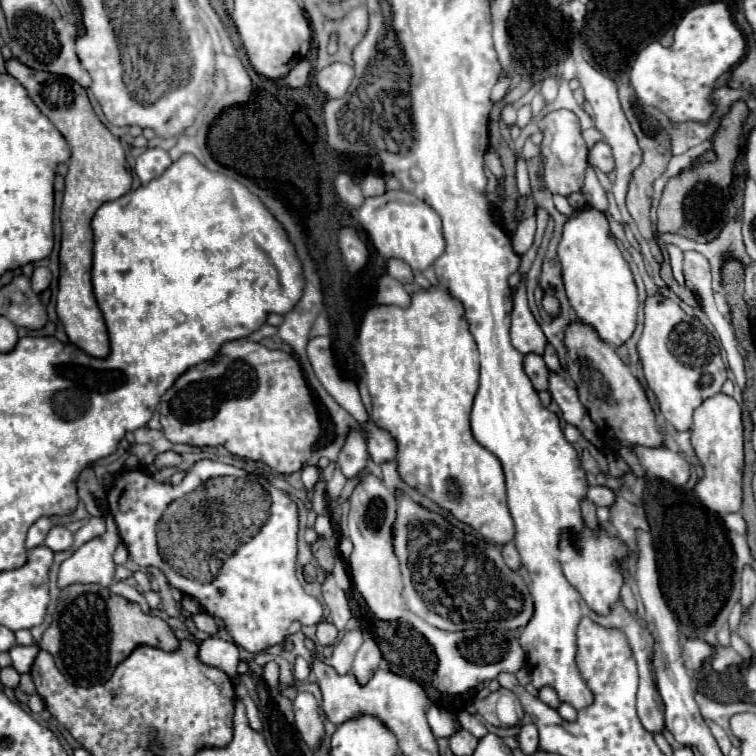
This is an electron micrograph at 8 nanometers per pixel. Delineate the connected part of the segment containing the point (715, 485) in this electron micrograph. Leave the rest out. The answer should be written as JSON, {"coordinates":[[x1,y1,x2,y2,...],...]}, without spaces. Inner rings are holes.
{"coordinates":[[723,392,703,400,703,404,693,414,691,444,703,464,703,480,695,484,695,494,701,502,717,512,729,514,741,510,741,476,744,467,744,437,741,420,741,406,733,396]]}

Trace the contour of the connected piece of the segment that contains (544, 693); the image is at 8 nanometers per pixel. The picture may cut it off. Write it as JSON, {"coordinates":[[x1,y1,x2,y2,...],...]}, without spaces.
{"coordinates":[[543,686,543,688,539,690,539,700,545,702,547,706,551,706,551,708,557,708,557,706,561,704,559,698,557,698,557,692,555,692,553,688,549,688,549,686]]}

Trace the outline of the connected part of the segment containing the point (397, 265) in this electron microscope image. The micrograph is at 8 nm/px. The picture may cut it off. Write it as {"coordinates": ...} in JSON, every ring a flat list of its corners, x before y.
{"coordinates":[[389,260,387,262,387,274,397,278,401,284,411,284,415,278,413,270,403,260]]}

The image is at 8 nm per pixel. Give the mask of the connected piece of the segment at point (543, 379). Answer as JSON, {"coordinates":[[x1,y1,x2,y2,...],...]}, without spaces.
{"coordinates":[[525,354,523,356,523,370,529,376,529,380,537,392,547,390,549,370,547,370,547,364,543,362,543,358,539,354]]}

